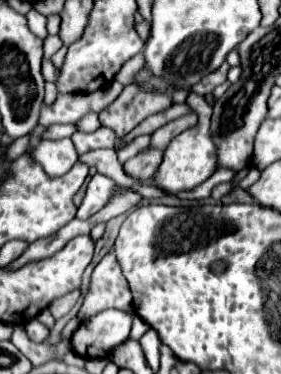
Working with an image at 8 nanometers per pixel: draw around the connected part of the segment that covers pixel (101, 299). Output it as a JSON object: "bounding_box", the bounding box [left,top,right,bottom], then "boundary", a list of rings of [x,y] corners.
{"bounding_box":[78,252,132,322],"boundary":[[[108,252],[100,260],[100,264],[94,268],[90,290],[84,298],[78,318],[80,322],[86,322],[90,320],[90,316],[96,316],[98,312],[108,308],[118,308],[126,312],[132,310],[132,294],[130,294],[126,278],[120,272],[114,252]]]}

